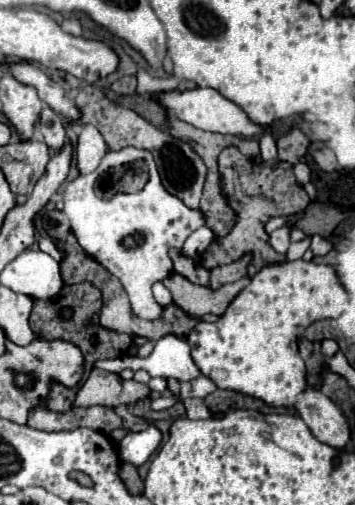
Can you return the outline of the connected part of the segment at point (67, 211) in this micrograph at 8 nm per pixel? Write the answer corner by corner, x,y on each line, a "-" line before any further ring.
126,146
116,152
110,150
104,156
100,168
134,164
138,160
146,162
150,170
150,180
144,186
144,190
136,194
116,194
112,200
104,200
92,190
92,182
96,178
96,170
94,170
66,184
62,214
70,220
72,230
68,230
76,236
78,244
84,248
86,254
90,254
96,260
92,272
94,280
86,280
86,282
92,282
102,292
102,284
104,282
108,284
108,274
112,272
126,288
134,314
140,316
142,320
158,320
164,308
154,300
150,288
154,282
164,280
164,276
172,274
172,260
168,256
168,250
180,248
180,244
194,230
204,226
206,220
204,220
204,212
200,212
198,208
188,208
178,196
170,194
162,186
154,158
148,150
140,150
134,146

